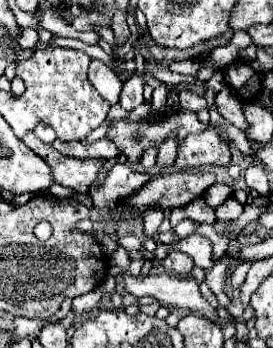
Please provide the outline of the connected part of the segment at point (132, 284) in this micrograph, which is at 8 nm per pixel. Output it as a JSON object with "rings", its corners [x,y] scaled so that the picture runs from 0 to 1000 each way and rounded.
{"rings":[[[546,787],[546,793],[451,793],[458,833],[495,851],[553,851],[597,879],[685,885],[744,914],[766,914],[817,937],[795,891],[736,851],[729,816],[700,799],[656,799],[626,787]]]}

